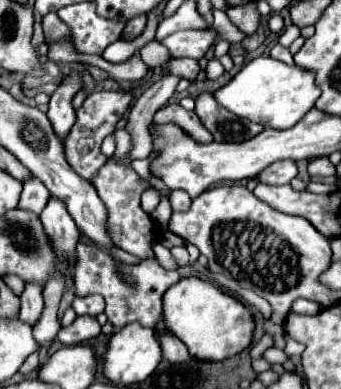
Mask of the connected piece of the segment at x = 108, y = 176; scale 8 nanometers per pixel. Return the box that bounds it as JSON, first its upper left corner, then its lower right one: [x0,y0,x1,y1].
[93,159,155,259]

